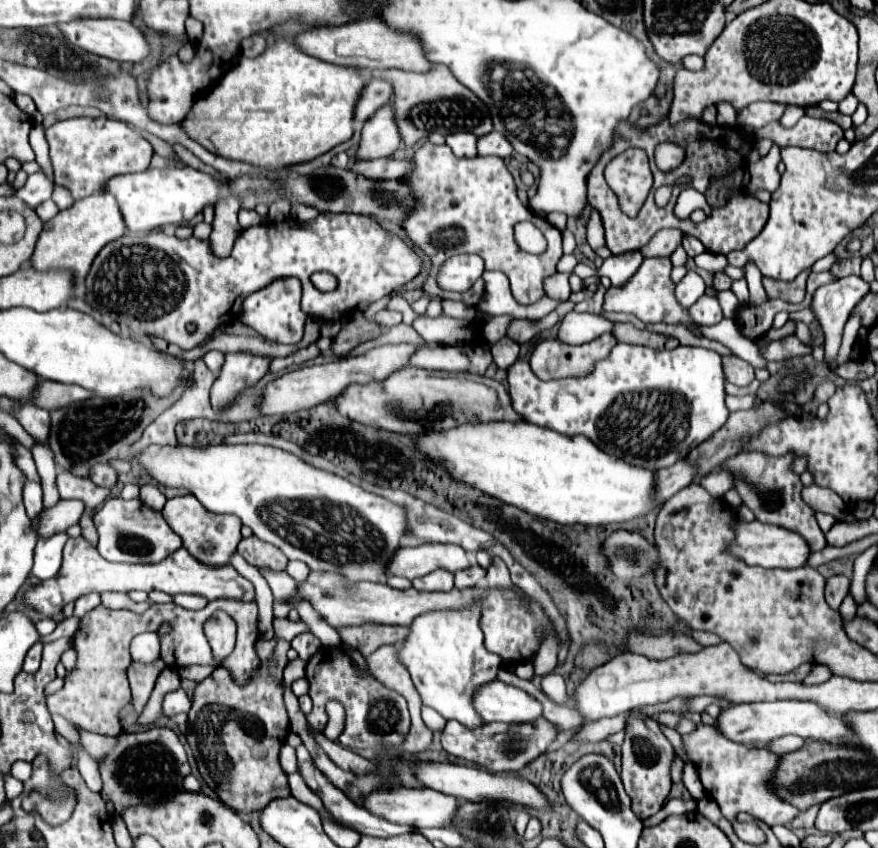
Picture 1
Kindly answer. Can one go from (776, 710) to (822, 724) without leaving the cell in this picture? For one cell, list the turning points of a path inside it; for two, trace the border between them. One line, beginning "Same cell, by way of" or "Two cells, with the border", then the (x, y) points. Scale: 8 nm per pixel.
Same cell, by way of (799, 714)

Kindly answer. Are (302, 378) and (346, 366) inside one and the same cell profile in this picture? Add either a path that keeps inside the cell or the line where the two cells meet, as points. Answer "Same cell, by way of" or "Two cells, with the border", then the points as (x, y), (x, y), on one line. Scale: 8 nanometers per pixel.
Same cell, by way of (325, 380)

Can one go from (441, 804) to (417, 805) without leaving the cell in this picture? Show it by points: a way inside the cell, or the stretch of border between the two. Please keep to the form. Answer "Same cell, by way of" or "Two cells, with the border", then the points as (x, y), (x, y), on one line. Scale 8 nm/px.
Same cell, by way of (429, 810)

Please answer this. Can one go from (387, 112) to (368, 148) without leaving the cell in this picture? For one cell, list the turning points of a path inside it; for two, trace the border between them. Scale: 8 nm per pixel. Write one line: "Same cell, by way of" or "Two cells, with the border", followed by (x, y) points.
Same cell, by way of (374, 129)

